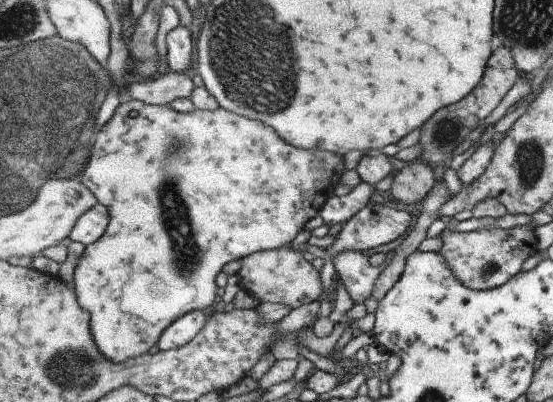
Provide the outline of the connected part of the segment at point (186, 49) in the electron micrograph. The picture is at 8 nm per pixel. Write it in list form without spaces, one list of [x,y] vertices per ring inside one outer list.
[[[183,25],[176,26],[166,36],[166,64],[174,73],[185,73],[190,68],[191,36],[189,27]]]

